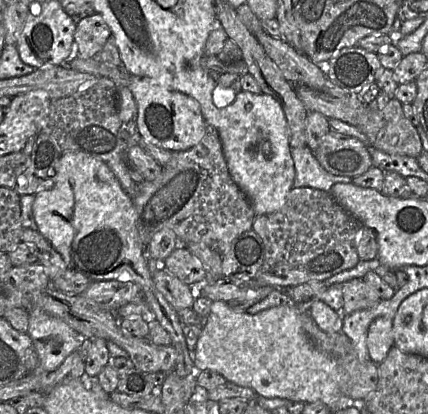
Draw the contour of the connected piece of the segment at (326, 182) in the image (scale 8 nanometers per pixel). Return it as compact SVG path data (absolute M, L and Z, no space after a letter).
M308 146L291 148L291 155L295 167L295 188L310 187L330 193L335 183L352 183L350 177L327 172Z

